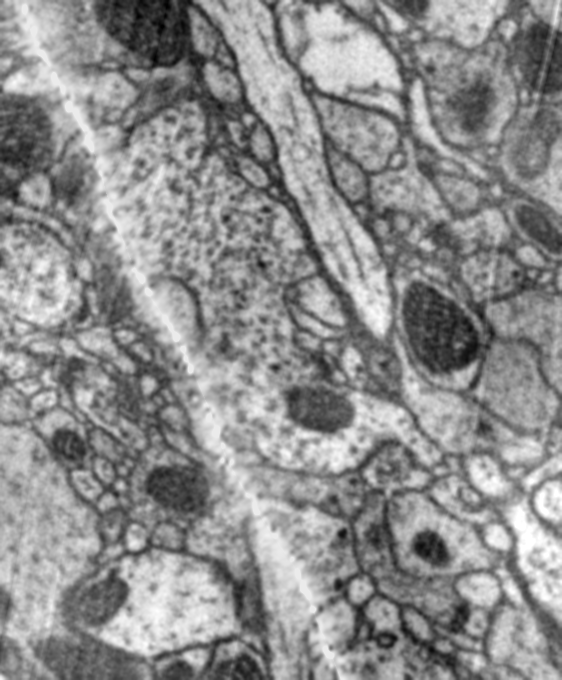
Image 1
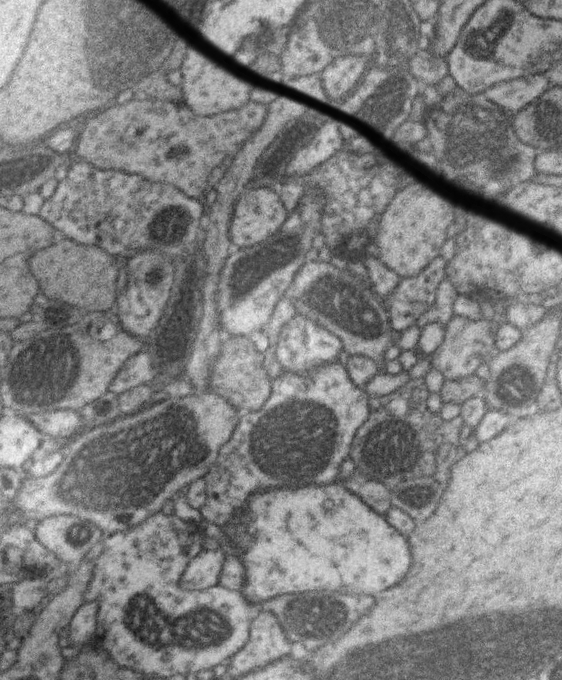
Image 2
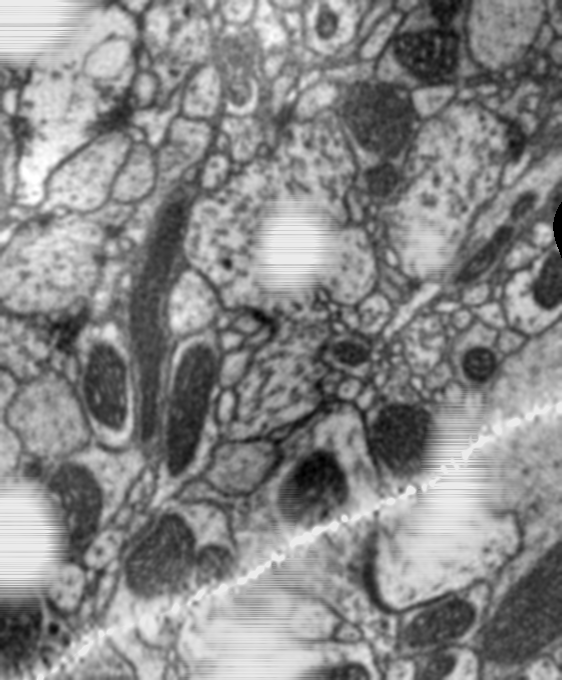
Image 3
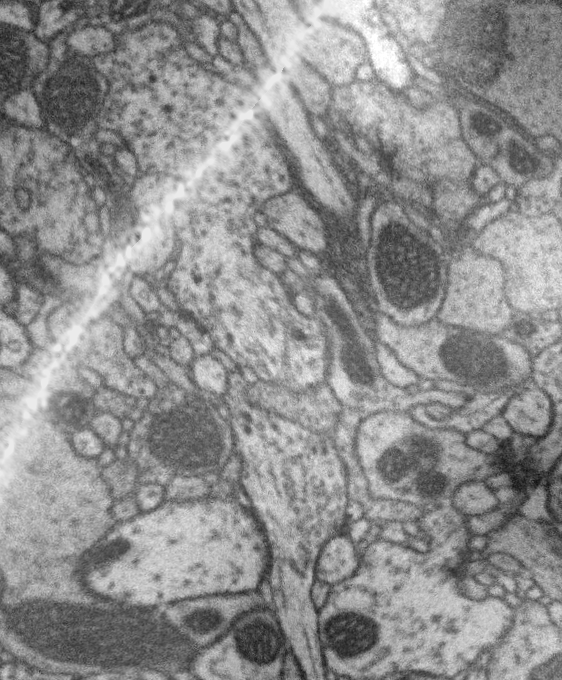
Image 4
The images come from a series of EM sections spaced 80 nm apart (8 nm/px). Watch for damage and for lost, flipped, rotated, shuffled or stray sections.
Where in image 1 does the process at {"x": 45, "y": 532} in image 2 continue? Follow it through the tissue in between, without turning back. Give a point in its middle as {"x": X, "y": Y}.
{"x": 478, "y": 591}

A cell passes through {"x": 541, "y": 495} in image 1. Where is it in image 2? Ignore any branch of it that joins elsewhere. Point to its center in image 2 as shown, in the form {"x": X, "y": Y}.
{"x": 15, "y": 443}

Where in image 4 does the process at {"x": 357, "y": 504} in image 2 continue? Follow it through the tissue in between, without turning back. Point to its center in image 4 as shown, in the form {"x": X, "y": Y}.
{"x": 214, "y": 546}

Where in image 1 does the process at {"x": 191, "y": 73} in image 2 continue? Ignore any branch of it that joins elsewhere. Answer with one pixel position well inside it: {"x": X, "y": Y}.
{"x": 365, "y": 138}

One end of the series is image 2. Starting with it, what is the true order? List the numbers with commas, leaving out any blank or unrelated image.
2, 3, 4, 1

